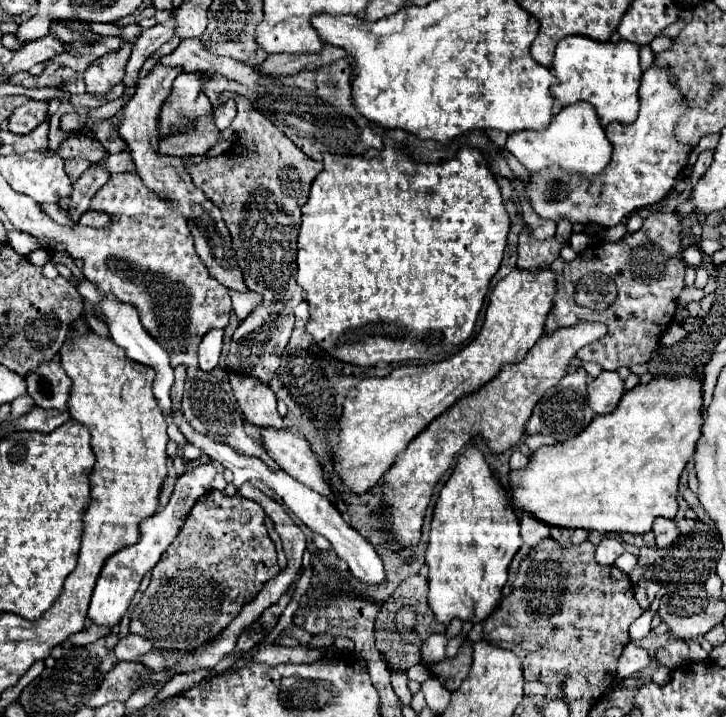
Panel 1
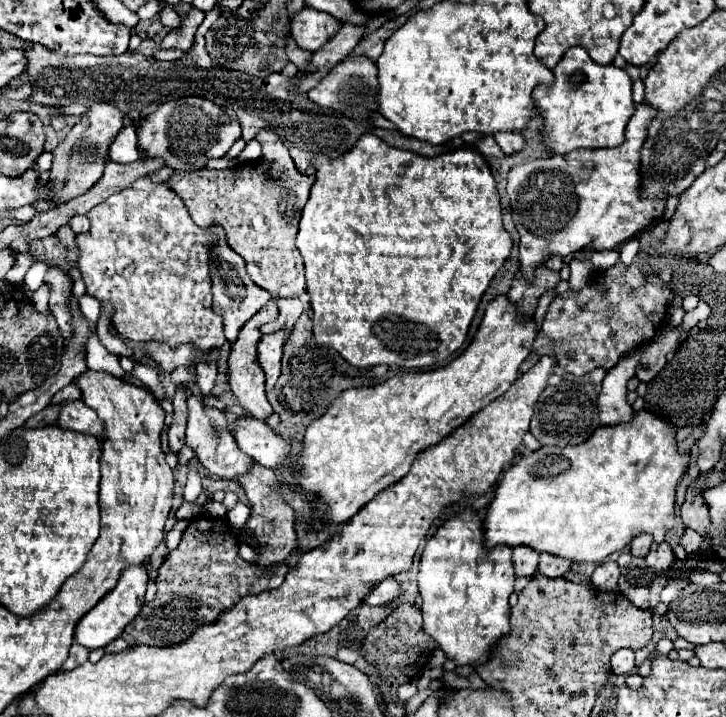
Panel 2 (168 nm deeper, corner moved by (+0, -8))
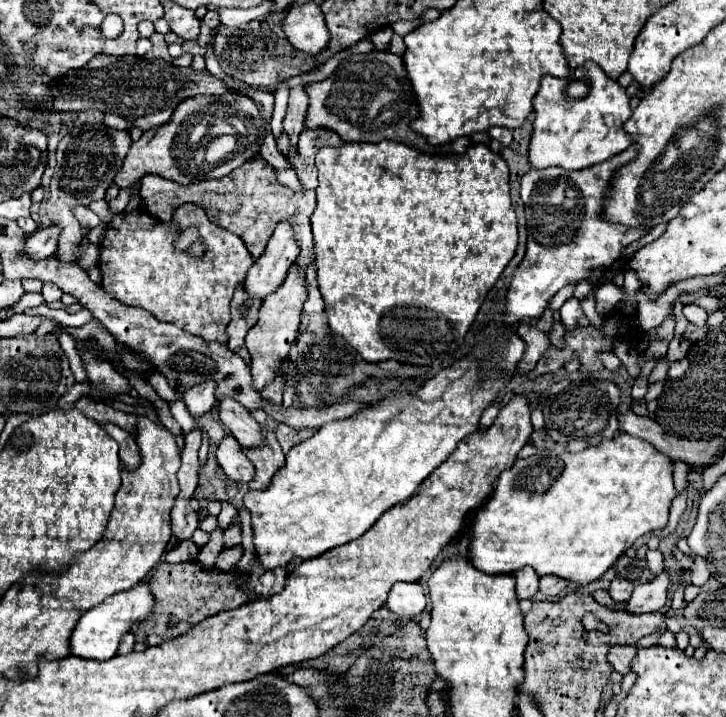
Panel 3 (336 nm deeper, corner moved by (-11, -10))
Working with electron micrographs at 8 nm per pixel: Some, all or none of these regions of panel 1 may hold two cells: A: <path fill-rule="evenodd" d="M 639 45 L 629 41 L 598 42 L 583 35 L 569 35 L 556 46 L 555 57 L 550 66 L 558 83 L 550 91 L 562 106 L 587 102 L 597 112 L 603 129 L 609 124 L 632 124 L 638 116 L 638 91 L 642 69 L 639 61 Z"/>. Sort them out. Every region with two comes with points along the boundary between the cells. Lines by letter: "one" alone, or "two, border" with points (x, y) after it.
A: one

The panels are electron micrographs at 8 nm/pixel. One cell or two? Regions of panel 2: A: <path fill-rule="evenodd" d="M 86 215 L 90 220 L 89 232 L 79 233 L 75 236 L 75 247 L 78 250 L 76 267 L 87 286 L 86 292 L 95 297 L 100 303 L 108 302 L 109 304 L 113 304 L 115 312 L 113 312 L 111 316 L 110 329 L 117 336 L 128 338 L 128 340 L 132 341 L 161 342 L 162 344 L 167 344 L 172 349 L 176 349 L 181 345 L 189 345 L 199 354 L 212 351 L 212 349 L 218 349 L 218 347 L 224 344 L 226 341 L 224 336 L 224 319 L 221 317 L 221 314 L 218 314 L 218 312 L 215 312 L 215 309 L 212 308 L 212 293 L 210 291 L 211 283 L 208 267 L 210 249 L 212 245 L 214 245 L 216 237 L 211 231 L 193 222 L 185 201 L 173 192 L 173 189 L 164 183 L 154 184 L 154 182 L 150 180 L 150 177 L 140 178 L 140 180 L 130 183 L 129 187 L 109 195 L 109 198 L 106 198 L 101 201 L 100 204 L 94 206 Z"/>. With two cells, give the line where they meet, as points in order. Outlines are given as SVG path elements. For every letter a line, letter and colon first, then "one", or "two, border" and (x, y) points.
A: one

